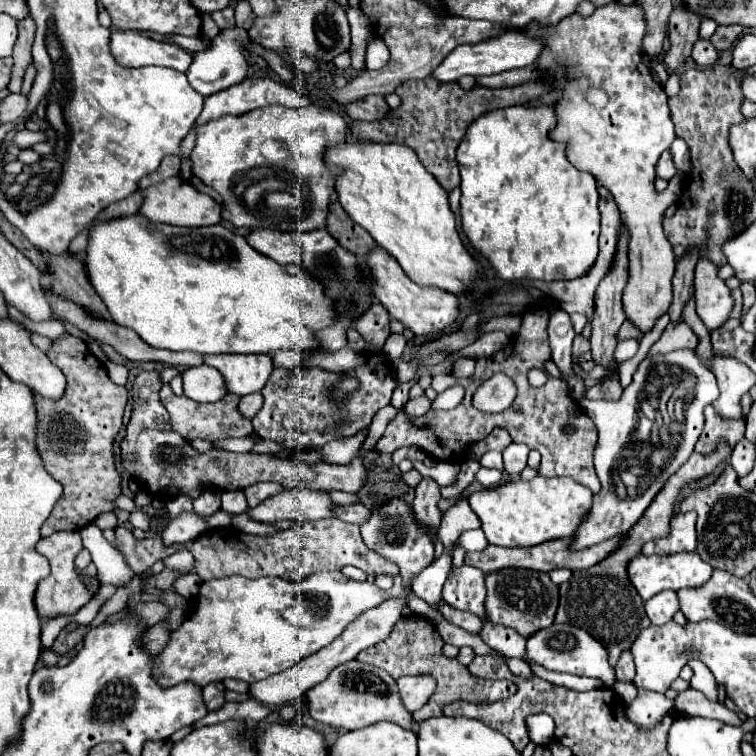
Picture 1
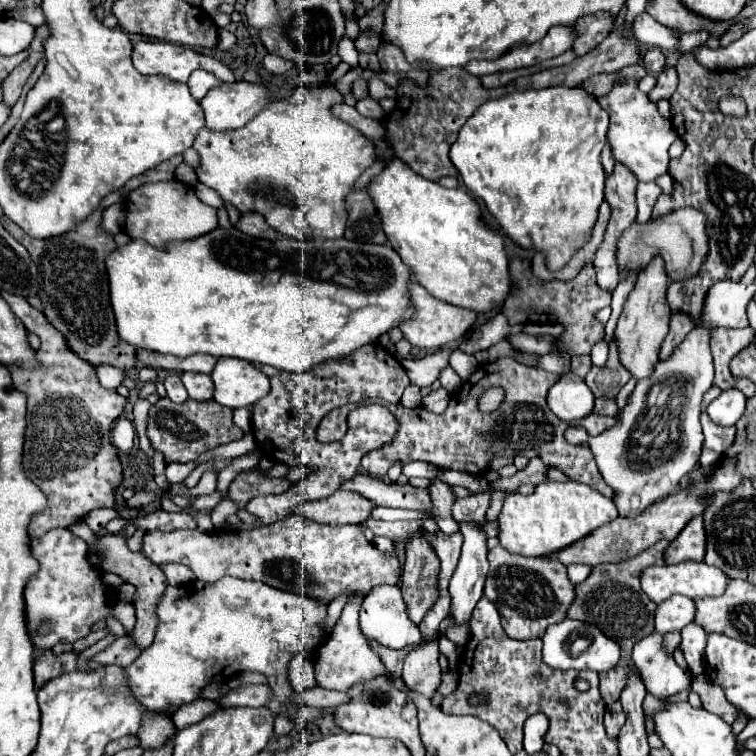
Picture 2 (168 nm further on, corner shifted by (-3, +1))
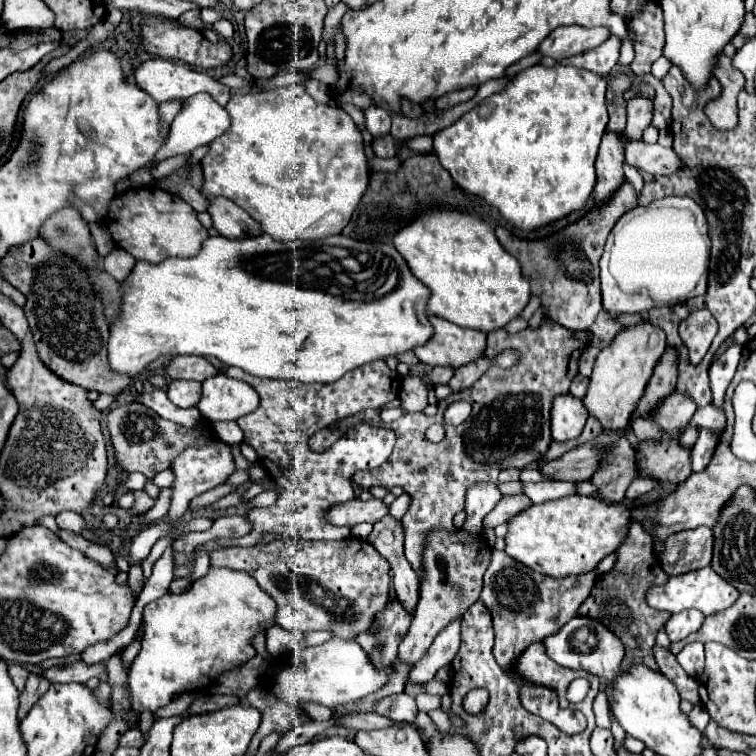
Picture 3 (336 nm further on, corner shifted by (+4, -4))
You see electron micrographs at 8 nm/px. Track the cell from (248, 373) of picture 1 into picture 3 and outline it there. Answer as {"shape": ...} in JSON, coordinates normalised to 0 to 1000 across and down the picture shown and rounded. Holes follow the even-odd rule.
{"shape":[[[290,492],[269,505],[269,524],[261,542],[279,558],[313,556],[343,537],[343,521],[321,503]]]}

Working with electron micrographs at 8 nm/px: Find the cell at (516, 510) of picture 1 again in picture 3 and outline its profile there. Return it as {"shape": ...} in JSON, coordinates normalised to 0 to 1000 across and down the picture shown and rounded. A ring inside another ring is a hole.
{"shape":[[[755,653],[739,661],[718,664],[718,667],[705,667],[697,675],[681,680],[671,690],[671,709],[668,709],[668,730],[681,738],[684,743],[694,746],[697,751],[731,762],[731,765],[745,765],[753,759],[774,759],[782,757],[790,743],[813,730],[813,725],[827,714],[829,701],[832,701],[832,672],[824,667],[806,667],[784,656],[769,656],[769,653]]]}

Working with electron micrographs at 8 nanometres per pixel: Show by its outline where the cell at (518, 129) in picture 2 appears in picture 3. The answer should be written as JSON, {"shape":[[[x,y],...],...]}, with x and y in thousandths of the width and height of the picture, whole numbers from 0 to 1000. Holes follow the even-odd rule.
{"shape":[[[702,87],[687,95],[665,122],[642,130],[602,164],[578,175],[573,180],[575,204],[610,251],[639,262],[681,302],[692,307],[713,304],[771,278],[787,251],[787,209],[803,167],[800,116],[800,106],[779,93]]]}

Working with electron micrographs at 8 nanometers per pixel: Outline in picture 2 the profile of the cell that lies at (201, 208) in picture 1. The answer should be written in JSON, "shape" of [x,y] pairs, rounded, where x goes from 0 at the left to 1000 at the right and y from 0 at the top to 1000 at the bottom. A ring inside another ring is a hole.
{"shape":[[[214,239],[214,242],[193,242],[177,250],[167,269],[167,298],[164,306],[172,316],[190,316],[206,329],[220,329],[230,319],[251,319],[278,308],[278,303],[288,300],[286,276],[270,271],[257,250],[241,239]]]}

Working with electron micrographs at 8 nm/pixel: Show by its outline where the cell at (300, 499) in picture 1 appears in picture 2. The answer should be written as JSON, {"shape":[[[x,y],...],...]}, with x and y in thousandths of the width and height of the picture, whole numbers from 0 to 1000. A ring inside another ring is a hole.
{"shape":[[[447,649],[426,663],[399,671],[399,679],[429,694],[474,694],[484,689],[497,671],[495,663],[487,663],[476,652]]]}

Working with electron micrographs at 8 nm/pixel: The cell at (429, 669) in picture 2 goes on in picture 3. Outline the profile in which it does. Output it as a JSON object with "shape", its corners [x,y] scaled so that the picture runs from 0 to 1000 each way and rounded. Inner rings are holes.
{"shape":[[[586,701],[570,704],[567,717],[560,730],[560,749],[562,749],[562,767],[554,780],[554,796],[546,812],[546,823],[541,836],[536,839],[533,849],[528,852],[528,873],[546,884],[560,865],[565,865],[575,841],[604,815],[612,815],[615,807],[634,794],[634,783],[639,778],[639,759],[647,749],[649,725],[644,722],[642,712],[623,709],[615,704],[591,706]]]}

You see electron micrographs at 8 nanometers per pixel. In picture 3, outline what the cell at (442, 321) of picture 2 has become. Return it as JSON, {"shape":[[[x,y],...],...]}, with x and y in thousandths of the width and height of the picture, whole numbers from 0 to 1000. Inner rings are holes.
{"shape":[[[567,415],[573,444],[570,452],[562,452],[560,458],[552,458],[546,468],[554,474],[562,484],[597,484],[610,487],[620,479],[628,479],[639,463],[644,444],[636,442],[636,437],[623,437],[604,431],[594,423],[586,423],[581,418]]]}

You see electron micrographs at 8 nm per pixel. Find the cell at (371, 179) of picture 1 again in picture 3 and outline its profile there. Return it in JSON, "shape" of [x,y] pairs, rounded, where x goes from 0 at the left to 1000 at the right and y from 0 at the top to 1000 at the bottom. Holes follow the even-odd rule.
{"shape":[[[557,275],[544,294],[528,302],[528,307],[520,315],[520,325],[544,352],[544,360],[570,384],[565,410],[581,421],[597,423],[604,431],[628,434],[636,439],[652,439],[668,431],[671,426],[681,423],[700,399],[700,373],[689,365],[687,347],[665,331],[649,299],[623,280]]]}

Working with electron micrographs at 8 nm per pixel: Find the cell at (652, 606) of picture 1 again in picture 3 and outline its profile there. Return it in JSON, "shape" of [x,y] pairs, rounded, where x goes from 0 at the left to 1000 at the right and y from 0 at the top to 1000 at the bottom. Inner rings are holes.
{"shape":[[[903,807],[898,812],[888,812],[885,823],[880,825],[880,836],[888,849],[906,847],[914,836],[925,833],[933,815],[925,807]]]}

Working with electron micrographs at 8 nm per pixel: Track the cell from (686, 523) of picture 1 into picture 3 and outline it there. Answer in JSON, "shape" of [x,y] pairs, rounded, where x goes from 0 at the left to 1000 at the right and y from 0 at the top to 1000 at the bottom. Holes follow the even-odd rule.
{"shape":[[[919,698],[888,706],[880,714],[880,728],[872,735],[880,759],[906,759],[938,749],[943,733],[943,704],[940,698]]]}

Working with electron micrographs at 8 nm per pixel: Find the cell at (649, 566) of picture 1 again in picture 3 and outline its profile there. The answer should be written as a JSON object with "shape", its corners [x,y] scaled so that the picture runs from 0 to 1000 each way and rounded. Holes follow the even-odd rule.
{"shape":[[[927,751],[927,754],[917,754],[909,759],[898,759],[898,762],[888,762],[882,767],[880,775],[864,775],[856,783],[856,799],[866,807],[880,807],[888,812],[896,812],[901,807],[909,804],[922,804],[930,812],[943,812],[943,810],[954,810],[962,802],[967,802],[975,794],[978,783],[972,775],[967,775],[964,770],[959,770],[943,751]]]}

